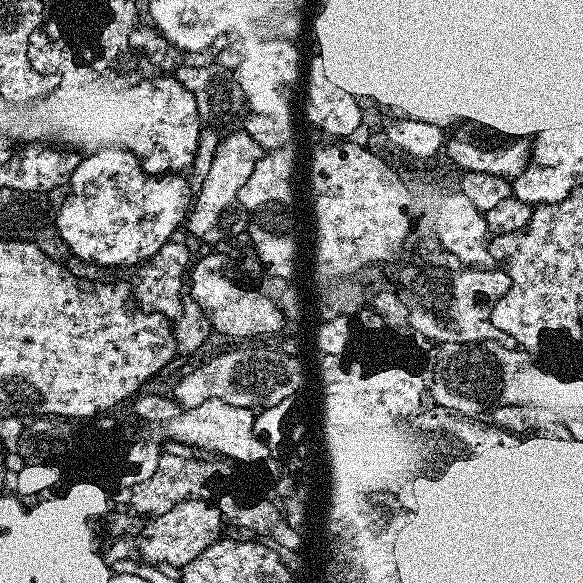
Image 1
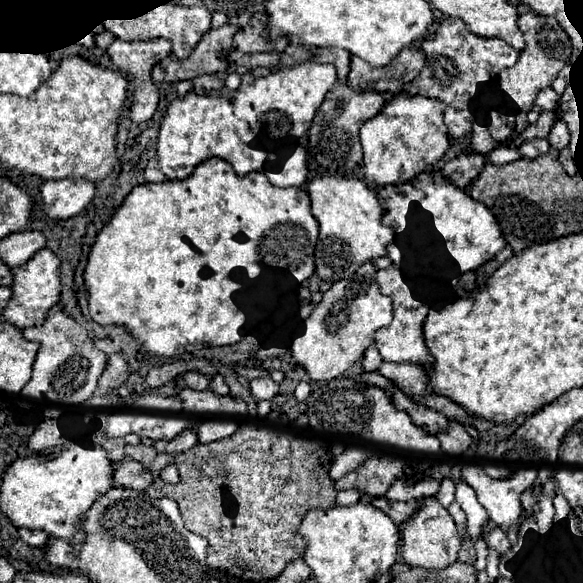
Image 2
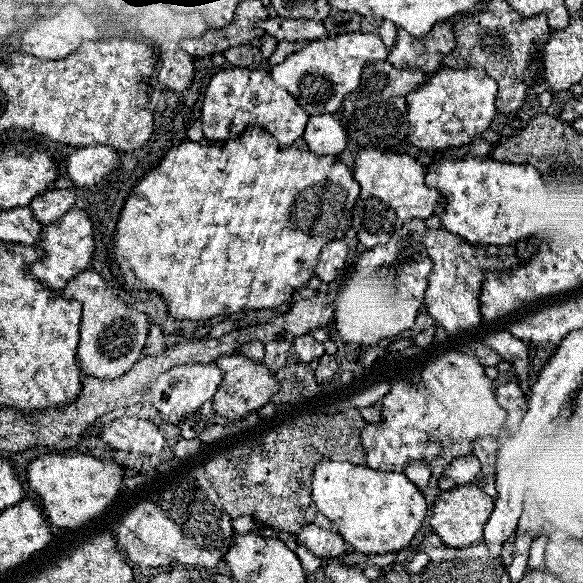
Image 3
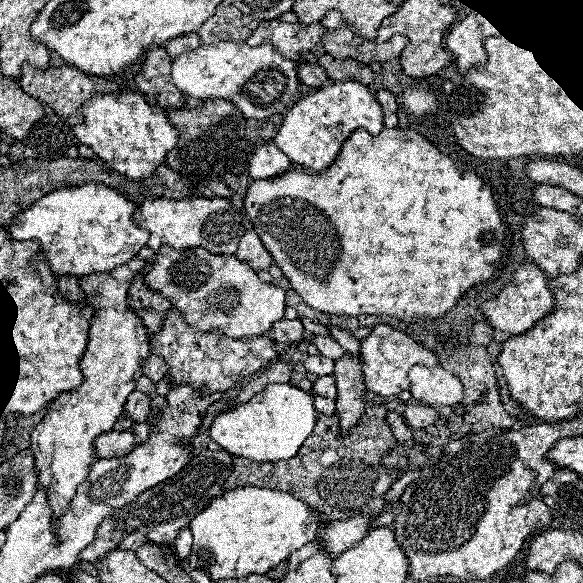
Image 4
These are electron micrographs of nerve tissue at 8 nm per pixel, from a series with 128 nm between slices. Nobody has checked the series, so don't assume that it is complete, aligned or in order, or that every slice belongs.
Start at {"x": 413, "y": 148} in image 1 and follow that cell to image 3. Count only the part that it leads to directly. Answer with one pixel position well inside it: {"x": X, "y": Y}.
{"x": 87, "y": 166}

